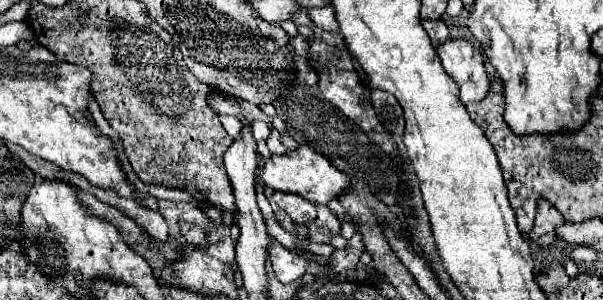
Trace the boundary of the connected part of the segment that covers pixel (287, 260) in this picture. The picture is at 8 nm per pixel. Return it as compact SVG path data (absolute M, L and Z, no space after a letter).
M281 243L269 245L269 259L271 259L271 265L273 265L275 277L281 283L297 281L305 273L309 273L309 275L323 275L323 269L325 269L323 265L313 263L313 261L307 261L301 255L285 249Z

